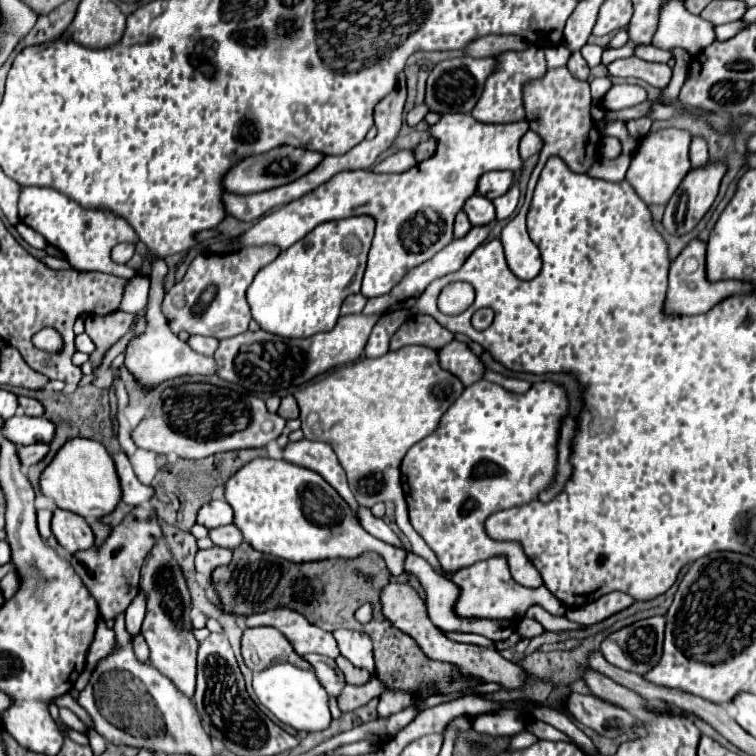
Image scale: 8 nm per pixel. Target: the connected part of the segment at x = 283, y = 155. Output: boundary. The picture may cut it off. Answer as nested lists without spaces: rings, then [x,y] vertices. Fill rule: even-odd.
[[[280,146],[280,148],[274,148],[274,150],[266,152],[264,156],[262,154],[260,156],[250,156],[248,160],[238,162],[226,174],[224,188],[226,188],[226,192],[240,194],[240,196],[256,194],[256,192],[270,190],[270,188],[278,188],[282,184],[290,184],[290,182],[306,176],[308,172],[312,172],[322,162],[322,158],[324,158],[322,152],[310,152],[306,148],[294,148],[294,146]]]

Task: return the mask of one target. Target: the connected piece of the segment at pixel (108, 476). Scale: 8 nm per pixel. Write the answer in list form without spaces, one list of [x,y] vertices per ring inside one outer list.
[[[82,438],[70,440],[58,450],[40,476],[40,490],[44,496],[54,498],[58,508],[80,514],[86,520],[98,520],[114,512],[122,500],[122,488],[112,456],[102,444]]]

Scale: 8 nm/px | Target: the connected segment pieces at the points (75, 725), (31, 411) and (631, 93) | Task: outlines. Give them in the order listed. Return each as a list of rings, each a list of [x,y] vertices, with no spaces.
[[[60,708],[60,720],[62,720],[68,728],[72,728],[72,730],[78,730],[78,732],[86,734],[86,726],[82,726],[80,718],[78,718],[72,710],[68,710],[68,708]]]
[[[20,396],[18,398],[18,404],[20,404],[20,412],[26,414],[26,416],[44,416],[44,408],[42,408],[40,400]]]
[[[618,84],[612,86],[606,96],[602,98],[602,106],[606,110],[624,110],[636,106],[646,100],[646,90],[636,84]]]

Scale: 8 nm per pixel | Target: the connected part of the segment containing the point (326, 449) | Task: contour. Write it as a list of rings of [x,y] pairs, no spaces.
[[[306,438],[300,440],[300,442],[290,442],[284,448],[284,460],[318,472],[332,488],[336,488],[336,492],[356,512],[358,502],[356,502],[354,494],[350,492],[350,486],[348,486],[348,480],[346,480],[346,472],[338,464],[338,458],[336,458],[336,454],[332,452],[332,448],[328,444],[310,442]]]

